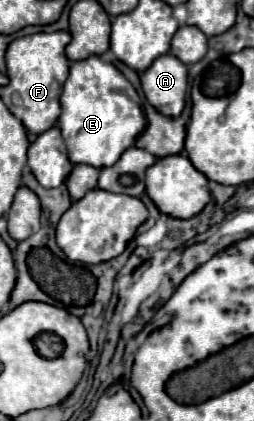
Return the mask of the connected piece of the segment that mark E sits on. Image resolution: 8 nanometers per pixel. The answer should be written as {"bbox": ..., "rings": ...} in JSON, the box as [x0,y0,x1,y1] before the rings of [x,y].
{"bbox":[58,55,146,169],"rings":[[[96,55],[70,65],[60,105],[62,115],[58,119],[58,127],[68,147],[68,159],[74,165],[86,163],[96,169],[110,167],[128,147],[136,143],[146,127],[146,117],[140,107],[142,101],[134,85],[112,63],[102,61]]]}

